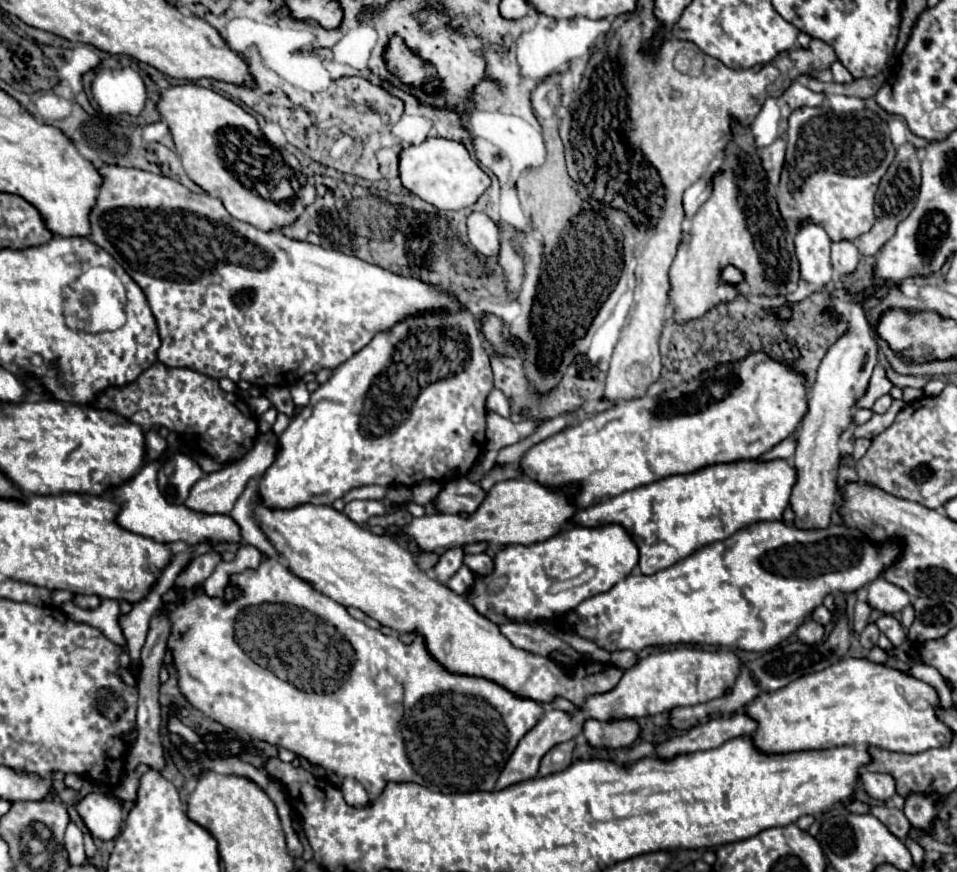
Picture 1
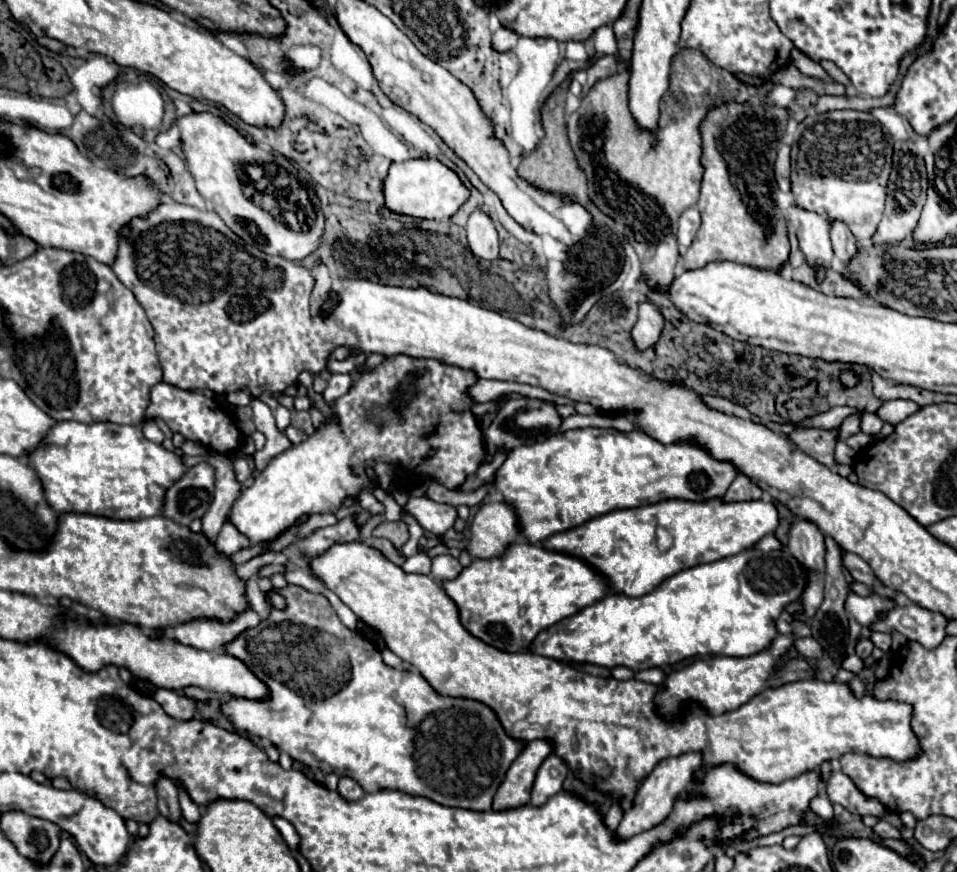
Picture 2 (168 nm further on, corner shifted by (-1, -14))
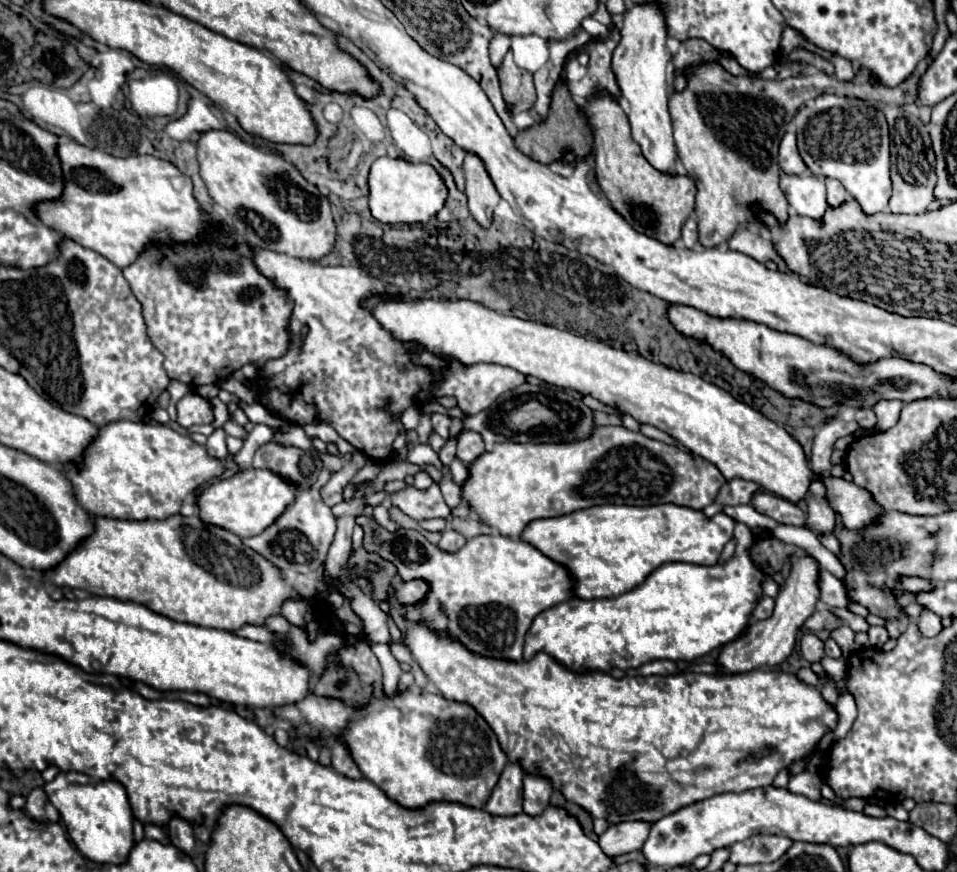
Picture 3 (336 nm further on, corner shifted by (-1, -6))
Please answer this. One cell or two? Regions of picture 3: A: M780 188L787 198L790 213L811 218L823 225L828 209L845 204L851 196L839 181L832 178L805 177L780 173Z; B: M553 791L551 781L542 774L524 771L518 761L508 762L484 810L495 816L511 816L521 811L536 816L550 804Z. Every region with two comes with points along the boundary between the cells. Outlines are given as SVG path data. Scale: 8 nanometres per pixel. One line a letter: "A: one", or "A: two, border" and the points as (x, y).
A: two, border (824, 179), (825, 199), (829, 207)
B: two, border (526, 772), (522, 778), (522, 811)

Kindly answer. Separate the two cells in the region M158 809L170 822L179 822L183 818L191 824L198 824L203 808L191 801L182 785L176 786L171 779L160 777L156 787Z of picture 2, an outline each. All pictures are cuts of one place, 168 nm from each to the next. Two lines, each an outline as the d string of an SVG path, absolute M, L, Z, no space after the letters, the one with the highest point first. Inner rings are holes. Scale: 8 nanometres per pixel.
M160 777L156 787L158 797L158 809L170 822L179 822L182 816L180 801L178 799L178 787L166 777Z
M178 785L177 787L183 818L185 818L187 822L191 822L191 824L198 824L202 816L203 808L191 801L191 798L189 798L189 795L187 795L182 785Z

